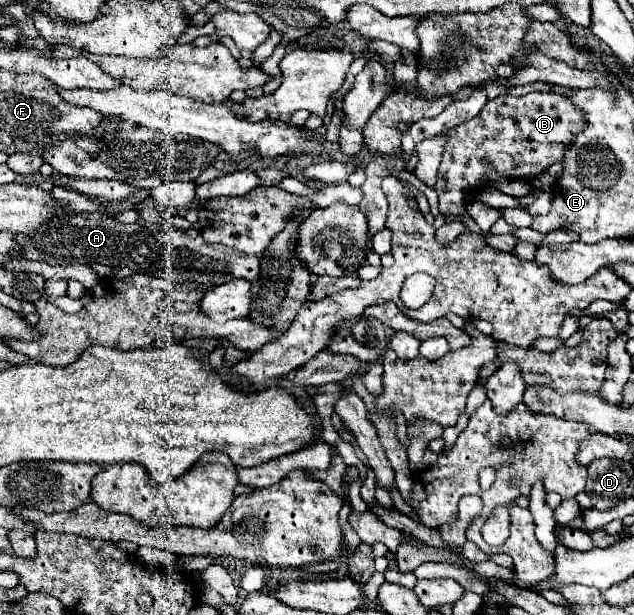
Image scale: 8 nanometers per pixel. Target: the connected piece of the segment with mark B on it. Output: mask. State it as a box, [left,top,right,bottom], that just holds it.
[435,92,585,222]

